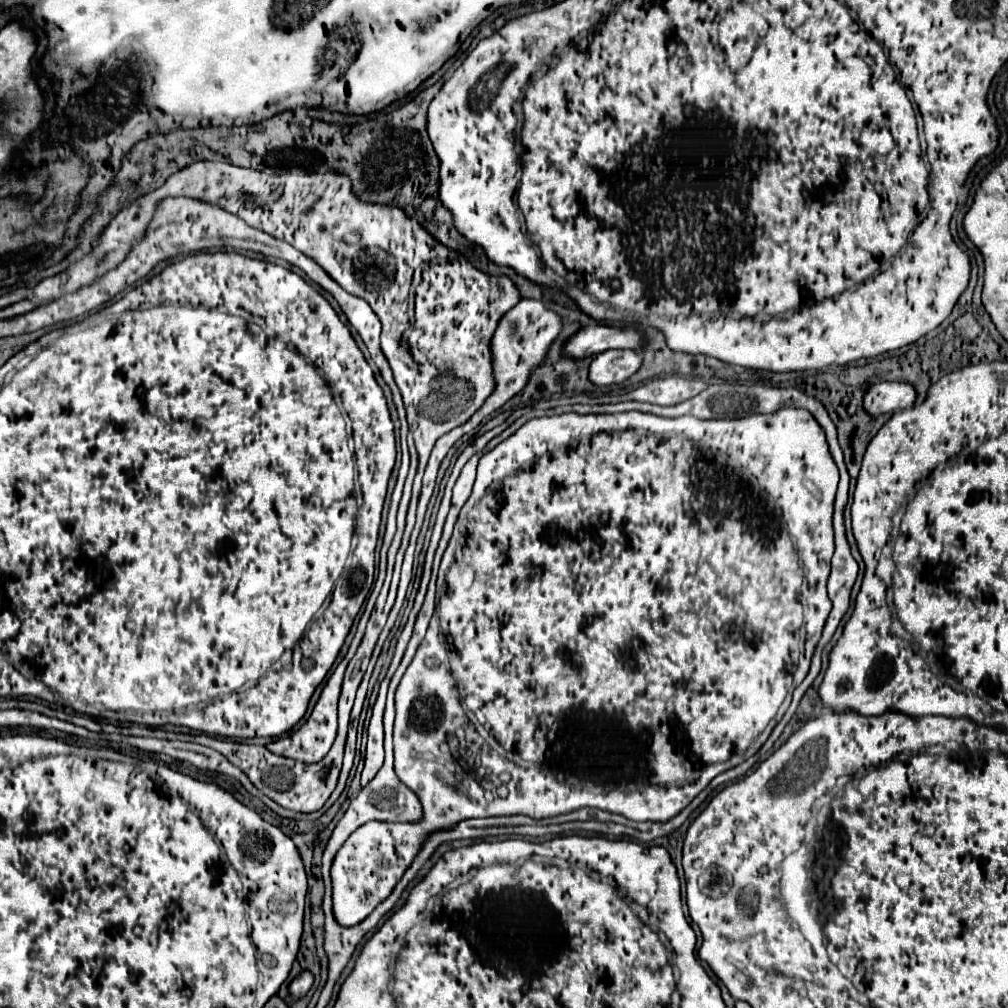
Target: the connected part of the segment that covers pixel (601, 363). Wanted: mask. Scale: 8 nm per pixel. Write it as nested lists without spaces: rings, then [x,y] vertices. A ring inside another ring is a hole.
[[[609,350],[595,356],[589,366],[589,378],[597,386],[621,384],[633,376],[643,364],[639,352],[633,350]]]

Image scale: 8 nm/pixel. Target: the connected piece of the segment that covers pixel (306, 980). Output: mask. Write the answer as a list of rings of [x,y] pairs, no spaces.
[[[303,970],[303,972],[289,984],[289,992],[291,992],[293,996],[301,998],[301,996],[305,996],[305,994],[309,992],[309,988],[313,986],[313,980],[315,980],[315,976],[313,976],[309,970]]]

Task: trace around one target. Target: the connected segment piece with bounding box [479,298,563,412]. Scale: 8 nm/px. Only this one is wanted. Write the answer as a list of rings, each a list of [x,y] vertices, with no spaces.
[[[523,298],[517,308],[509,310],[503,318],[501,324],[497,326],[497,332],[493,336],[493,356],[497,358],[497,392],[483,404],[479,412],[495,412],[499,410],[505,402],[509,402],[513,396],[521,394],[525,386],[531,380],[531,374],[545,364],[545,358],[549,354],[551,344],[559,338],[563,332],[563,318],[549,310],[543,302],[539,300],[529,300]]]

